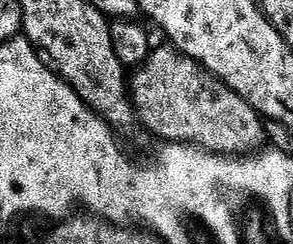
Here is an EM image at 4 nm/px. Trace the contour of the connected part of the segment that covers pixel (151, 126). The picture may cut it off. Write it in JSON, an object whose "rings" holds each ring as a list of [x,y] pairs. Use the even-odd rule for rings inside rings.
{"rings":[[[172,45],[164,46],[165,47],[154,46],[152,50],[150,50],[149,56],[138,64],[132,72],[131,78],[128,80],[129,98],[133,101],[133,109],[139,123],[142,123],[151,134],[158,135],[158,140],[167,143],[193,143],[197,147],[203,148],[204,151],[214,151],[217,155],[243,156],[258,150],[258,148],[264,144],[261,142],[265,139],[266,124],[263,122],[262,116],[258,115],[251,105],[247,105],[247,101],[243,101],[243,97],[239,97],[239,93],[235,93],[223,81],[219,81],[219,77],[215,77],[211,74],[206,67],[199,65],[194,59],[187,57],[183,52],[177,50],[176,47]]]}

